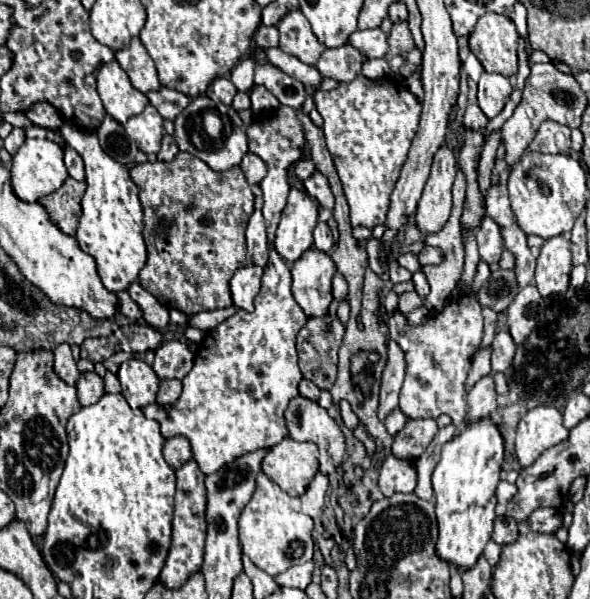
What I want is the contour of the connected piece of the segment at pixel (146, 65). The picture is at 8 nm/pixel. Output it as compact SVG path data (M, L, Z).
M134 38L134 42L130 42L130 48L118 50L116 60L126 70L126 74L130 76L130 82L136 90L140 90L144 94L152 92L152 90L160 90L162 84L158 80L156 66L154 66L152 58L146 54L146 48L142 46L140 38Z

